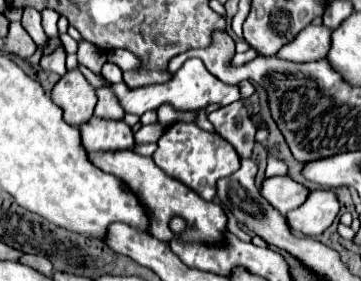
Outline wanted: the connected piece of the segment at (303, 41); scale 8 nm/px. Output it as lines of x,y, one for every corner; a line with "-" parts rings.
308,25
298,37
290,43
284,45
278,51
278,57
290,59
294,63
306,63
306,61
318,61
326,57
330,43
332,43
332,31
326,25

